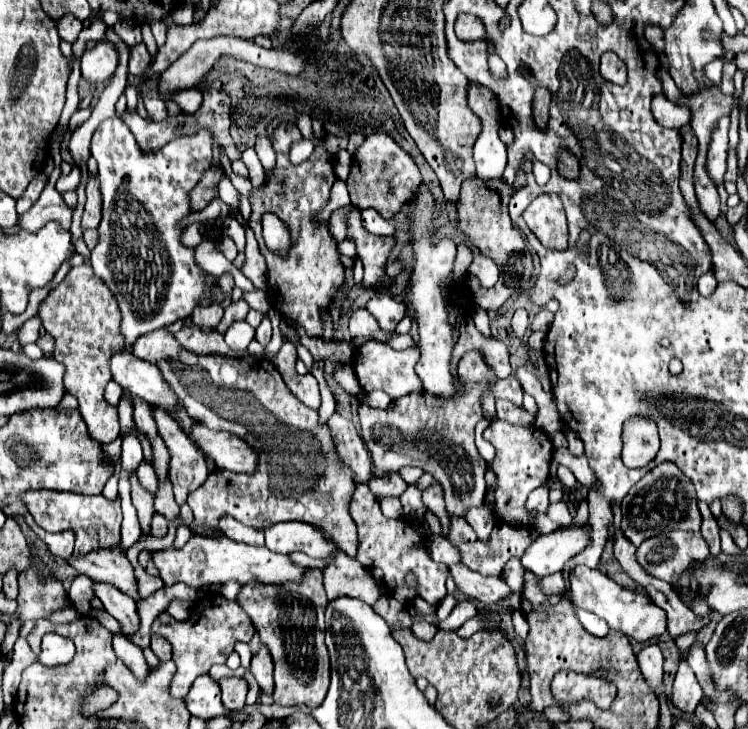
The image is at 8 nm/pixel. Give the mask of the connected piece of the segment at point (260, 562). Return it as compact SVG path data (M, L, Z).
M192 535L190 541L182 547L168 547L162 551L152 551L152 561L160 571L160 577L164 585L174 585L178 581L184 581L190 587L202 587L202 585L220 585L226 581L238 581L238 583L286 583L286 581L300 581L304 569L294 565L286 555L274 553L266 547L252 547L246 543L236 543L222 537L204 537L204 535Z

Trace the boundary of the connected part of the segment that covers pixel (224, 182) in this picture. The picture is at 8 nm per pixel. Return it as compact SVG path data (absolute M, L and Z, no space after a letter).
M227 174L223 175L219 185L218 185L219 197L225 202L230 208L231 211L229 216L236 216L237 210L239 210L239 193L236 191L232 182Z

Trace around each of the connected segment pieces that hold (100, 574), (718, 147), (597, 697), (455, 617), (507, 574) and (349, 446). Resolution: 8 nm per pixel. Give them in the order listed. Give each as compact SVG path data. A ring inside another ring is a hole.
M120 547L116 549L100 549L100 553L88 553L82 559L68 559L78 573L92 577L98 583L108 583L120 589L122 593L130 595L134 601L140 601L138 595L138 581L134 575L134 567L122 555Z
M722 117L718 121L718 129L712 133L712 143L708 149L708 173L712 181L718 185L724 179L726 173L726 151L728 151L728 129L730 129L730 117Z
M560 671L552 681L552 693L558 697L558 701L576 703L582 699L592 699L600 709L606 709L616 695L616 687L604 679Z
M464 599L464 601L460 601L454 607L454 611L444 621L440 621L440 629L444 629L444 631L456 631L456 627L460 627L460 623L464 623L464 621L476 617L476 615L478 615L476 603Z
M520 559L508 561L508 565L506 565L504 571L502 571L502 579L512 587L512 591L518 591L520 579L522 579L522 565L520 565Z
M334 413L328 419L328 425L332 429L332 435L338 443L338 453L344 457L344 463L356 473L360 483L368 483L372 479L372 461L366 451L366 445L358 431L354 429L352 419L345 419L342 415Z

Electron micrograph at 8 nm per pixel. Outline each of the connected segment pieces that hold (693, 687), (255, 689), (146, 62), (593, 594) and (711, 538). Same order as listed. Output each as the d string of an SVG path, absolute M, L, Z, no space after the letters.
M686 659L680 661L678 665L678 673L674 679L674 689L672 689L672 703L682 711L682 713L694 713L696 705L702 699L702 689L700 683L696 681L690 665L686 663Z
M247 669L245 671L244 679L246 679L246 681L249 684L249 691L248 691L248 695L246 698L246 705L252 705L256 702L256 700L258 698L259 686L255 680L254 676L252 675L250 669Z
M138 43L138 45L134 45L132 51L130 51L128 73L130 73L130 75L142 75L142 73L148 71L150 63L152 63L152 57L150 57L146 45L144 45L144 43Z
M578 565L570 571L568 581L570 581L572 603L580 609L592 611L598 617L606 619L610 629L622 631L624 635L630 635L636 641L648 641L648 639L654 639L654 637L658 637L666 631L666 613L658 605L654 605L644 595L638 595L634 591L628 591L628 589L620 587L616 581L612 581L610 577L606 577L598 569Z
M700 503L698 505L700 507L700 513L702 513L702 524L701 524L701 534L704 539L706 539L706 543L709 545L709 550L711 556L716 561L718 559L718 553L721 552L721 540L720 540L720 528L718 521L714 519L712 513L710 513L710 508L708 505L704 505L704 503Z

